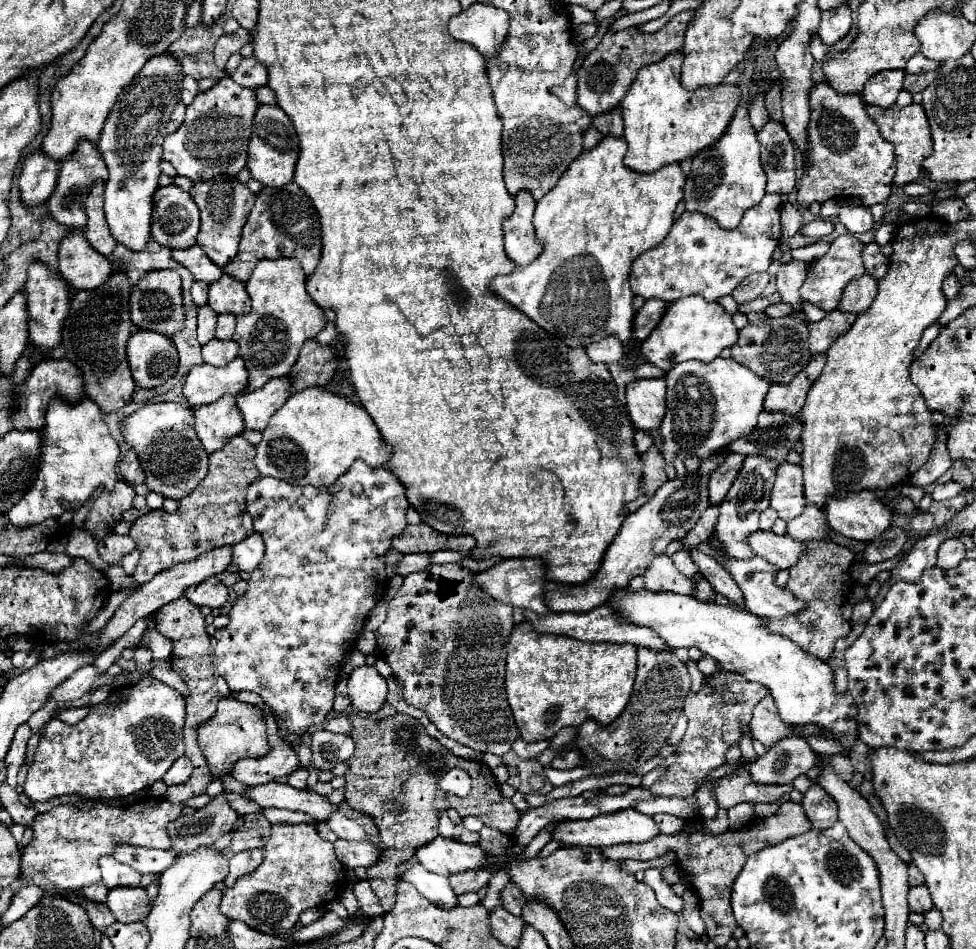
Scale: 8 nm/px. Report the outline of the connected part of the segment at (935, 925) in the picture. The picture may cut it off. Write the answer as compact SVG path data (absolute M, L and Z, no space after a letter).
M931 908L929 912L925 912L925 926L929 930L939 930L941 928L941 912L937 908Z

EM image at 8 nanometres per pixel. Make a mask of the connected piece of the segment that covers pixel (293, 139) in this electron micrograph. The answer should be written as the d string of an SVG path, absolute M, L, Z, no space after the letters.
M259 106L251 130L249 142L249 162L247 168L251 170L253 178L259 180L263 186L283 188L293 180L295 164L299 158L299 138L289 120L289 116L279 106Z

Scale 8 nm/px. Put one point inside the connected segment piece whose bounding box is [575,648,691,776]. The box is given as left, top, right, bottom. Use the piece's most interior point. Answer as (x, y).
(662, 683)

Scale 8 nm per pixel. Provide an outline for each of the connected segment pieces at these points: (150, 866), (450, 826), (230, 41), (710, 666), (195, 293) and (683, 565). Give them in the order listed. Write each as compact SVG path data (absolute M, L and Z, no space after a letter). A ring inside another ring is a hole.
M117 846L113 858L121 864L129 864L139 874L157 874L165 872L173 862L175 856L171 850L151 850L151 848L137 848L137 846Z
M442 812L438 821L438 830L439 834L443 836L443 838L455 838L455 824L448 817L447 812Z
M239 28L235 34L225 34L225 36L221 36L221 38L217 40L217 44L215 44L215 50L213 50L217 68L225 68L229 56L231 56L233 52L239 52L241 46L243 46L249 38L251 38L251 32L247 32L245 28Z
M703 656L703 658L699 660L697 668L701 670L701 674L703 674L703 676L713 676L713 674L719 670L719 666L715 664L715 660L713 660L711 656Z
M193 282L191 296L193 296L195 306L205 306L207 304L207 290L209 290L209 284L205 284L205 282Z
M679 550L673 556L673 562L677 566L677 570L685 576L695 576L699 572L699 568L695 568L695 562L691 560L691 556L687 556L687 550Z

